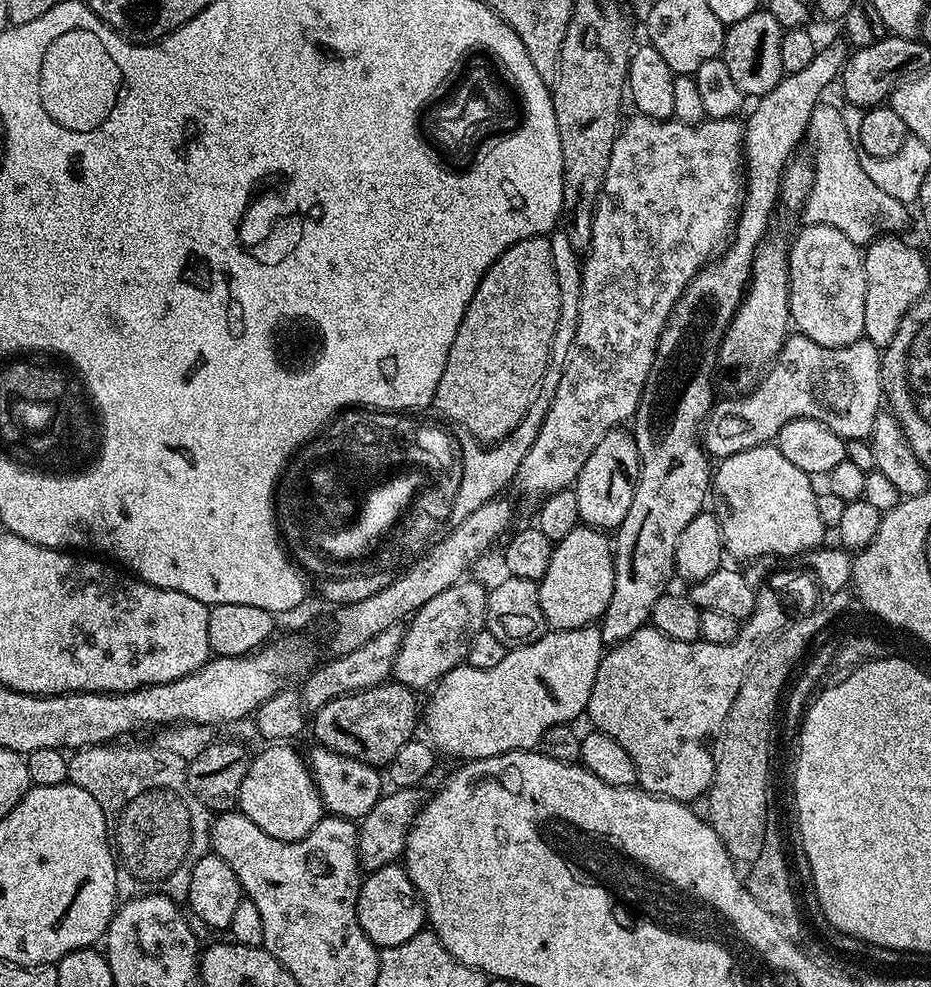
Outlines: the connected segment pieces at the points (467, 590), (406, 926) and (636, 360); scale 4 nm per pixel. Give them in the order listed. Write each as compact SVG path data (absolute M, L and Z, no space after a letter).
M462 579L454 586L450 586L450 590L442 590L442 594L430 598L430 602L426 602L426 606L419 608L411 617L410 623L404 631L400 653L396 659L395 683L404 684L413 690L428 687L431 689L447 672L467 661L470 641L474 638L474 634L485 631L484 619L489 594L487 587L483 588L478 581L472 579Z
M399 863L382 866L382 870L367 873L361 879L356 917L358 926L362 926L366 938L370 938L377 949L402 946L402 942L410 942L414 934L426 928L424 903L410 882L408 871Z
M632 114L623 121L622 127L616 134L614 150L610 150L610 166L606 166L604 191L596 206L592 222L592 241L582 260L582 290L580 291L580 309L576 326L571 333L572 341L568 344L568 361L560 372L560 381L556 384L556 397L548 400L548 413L544 419L542 430L538 430L538 438L534 438L534 446L522 458L522 466L518 466L518 474L514 481L515 487L524 492L533 492L536 498L554 494L563 488L575 485L582 466L586 466L586 458L594 451L594 446L602 442L602 438L613 428L623 425L623 420L631 421L636 415L636 407L644 393L646 378L650 374L650 366L654 366L656 347L660 341L662 330L672 313L672 307L682 298L686 286L696 273L709 263L729 243L734 232L734 225L742 207L742 165L744 164L744 126L739 119L709 120L707 118L698 124L683 124L675 118L670 120L655 120L649 116Z

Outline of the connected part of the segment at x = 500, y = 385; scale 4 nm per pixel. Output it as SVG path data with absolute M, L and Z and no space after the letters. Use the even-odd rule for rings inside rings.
M531 236L530 239L520 240L511 244L506 251L503 252L492 264L490 270L482 278L479 283L478 290L475 291L474 298L467 307L466 314L463 315L462 324L458 328L458 334L455 335L454 342L447 354L446 368L442 372L442 378L439 379L438 387L435 390L435 398L433 400L433 409L437 409L444 417L450 421L462 426L468 430L479 443L493 444L499 443L507 439L518 422L526 414L526 410L536 398L537 388L548 368L550 360L550 352L552 344L559 331L559 322L561 316L561 291L558 290L557 276L553 270L553 258L551 257L550 238L545 236Z

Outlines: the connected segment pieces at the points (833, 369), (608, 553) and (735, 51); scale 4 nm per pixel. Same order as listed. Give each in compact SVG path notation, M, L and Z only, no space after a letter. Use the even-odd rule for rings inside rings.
M799 334L789 335L788 339L784 341L782 350L773 360L772 365L768 367L768 371L764 373L760 383L750 392L737 395L735 398L728 398L732 400L724 400L715 405L712 411L709 412L707 420L702 425L702 443L704 451L708 453L709 457L715 458L717 461L722 461L727 456L738 454L742 450L750 450L751 448L759 448L767 445L769 442L775 441L776 435L782 430L782 426L786 426L786 422L794 422L802 418L810 418L822 422L826 426L830 426L830 430L834 430L834 434L838 434L845 442L850 440L867 441L874 430L874 418L882 411L882 397L884 396L884 381L880 378L880 361L882 359L881 349L874 346L874 342L865 340L863 338L855 340L852 344L847 344L841 348L827 348L826 346L818 346L818 342L814 342L810 338L801 336Z
M581 526L570 530L566 538L555 541L550 558L550 567L546 574L538 581L540 586L540 605L542 614L548 619L553 629L584 628L588 624L596 624L603 617L606 606L610 606L610 594L614 594L614 544L608 540L599 528Z
M758 10L750 14L750 18L742 18L742 22L727 25L724 34L724 50L722 58L738 90L742 90L745 97L759 98L778 86L780 77L785 75L782 66L782 38L785 29L778 26L774 14L767 10Z

